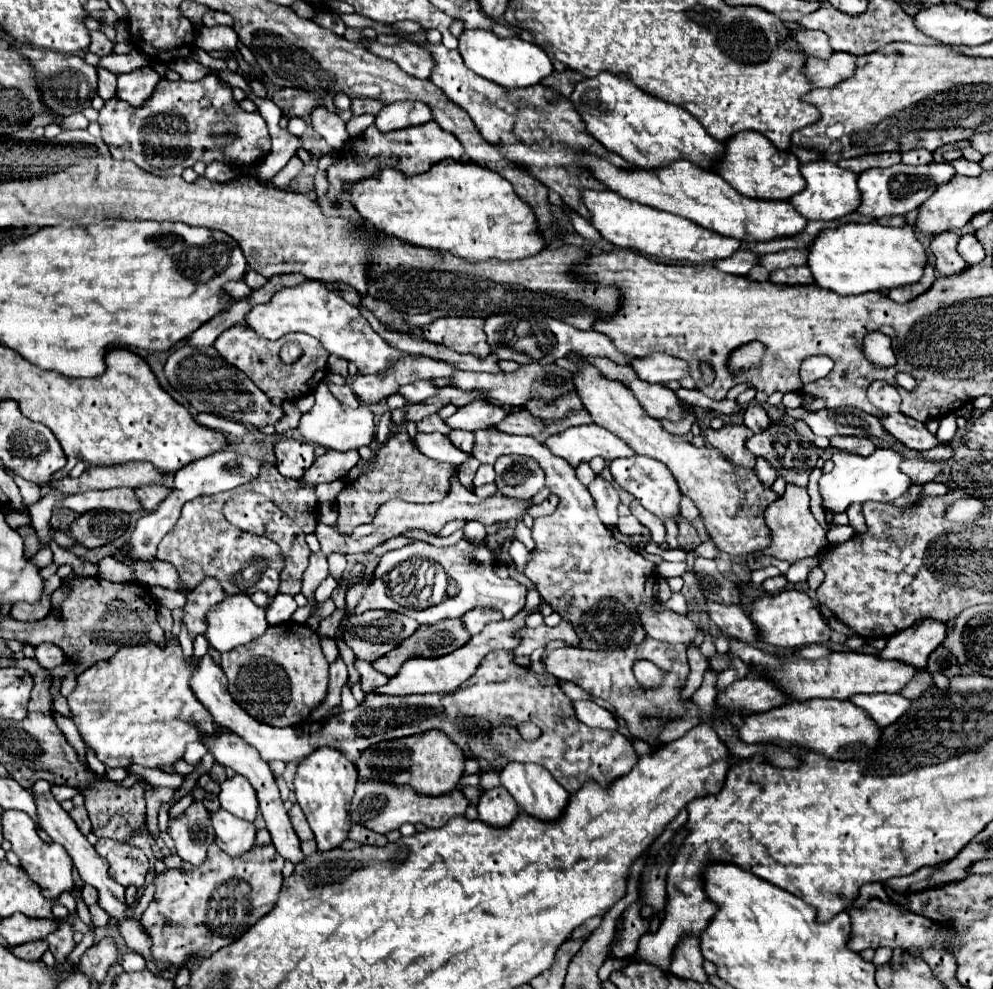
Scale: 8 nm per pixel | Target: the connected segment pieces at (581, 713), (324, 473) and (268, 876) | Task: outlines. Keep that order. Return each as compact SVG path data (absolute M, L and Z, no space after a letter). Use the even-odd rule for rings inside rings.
M575 701L573 703L577 719L591 728L601 728L609 731L617 729L617 721L605 707L593 703L593 701Z
M327 451L323 457L315 459L313 467L309 467L309 471L305 471L305 475L301 479L297 479L297 483L317 487L319 483L343 479L357 461L359 461L357 451L347 451L347 453Z
M211 843L201 867L185 863L181 869L167 869L157 877L155 899L143 913L141 923L153 939L153 957L159 967L167 969L167 963L181 967L191 957L205 959L253 927L279 899L283 863L271 843L257 845L243 857L229 857L217 843Z

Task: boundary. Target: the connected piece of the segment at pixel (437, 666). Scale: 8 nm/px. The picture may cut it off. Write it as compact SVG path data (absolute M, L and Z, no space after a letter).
M537 605L535 609L521 609L513 619L503 619L503 621L495 621L495 623L487 623L485 629L477 635L473 635L469 639L469 643L465 643L465 647L459 647L457 651L453 651L453 655L443 655L437 659L409 659L395 677L389 679L387 685L377 687L377 693L387 693L387 695L411 695L411 693L453 693L461 687L463 681L467 681L475 669L479 667L481 659L495 649L505 649L505 651L513 651L517 647L517 643L521 639L517 639L517 631L521 627L525 627L525 617L531 615L533 611L541 611L541 607Z

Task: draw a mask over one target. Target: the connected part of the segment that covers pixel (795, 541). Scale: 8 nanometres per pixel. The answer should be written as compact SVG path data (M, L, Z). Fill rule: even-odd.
M789 483L783 497L779 497L773 505L765 509L765 523L771 529L771 543L769 547L765 547L765 551L757 551L759 555L771 555L779 561L797 563L801 559L817 555L817 551L821 551L827 543L827 537L825 537L827 531L811 515L807 487L797 487Z

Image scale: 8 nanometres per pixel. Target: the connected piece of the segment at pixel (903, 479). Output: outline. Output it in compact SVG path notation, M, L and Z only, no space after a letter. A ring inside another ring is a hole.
M877 449L869 457L835 451L831 461L835 463L831 473L821 475L819 479L819 493L823 497L823 509L831 513L843 513L853 503L865 503L865 501L879 501L879 503L891 503L893 499L901 497L911 489L911 479L899 469L903 463L903 455L895 449Z

